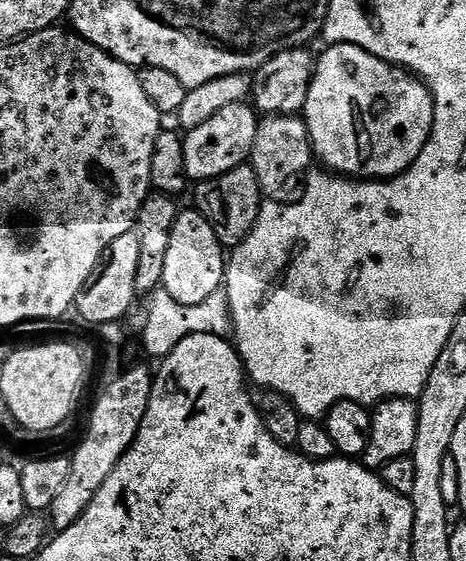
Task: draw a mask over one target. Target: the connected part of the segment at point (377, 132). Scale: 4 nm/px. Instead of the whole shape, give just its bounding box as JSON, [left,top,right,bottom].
[301,43,435,181]

